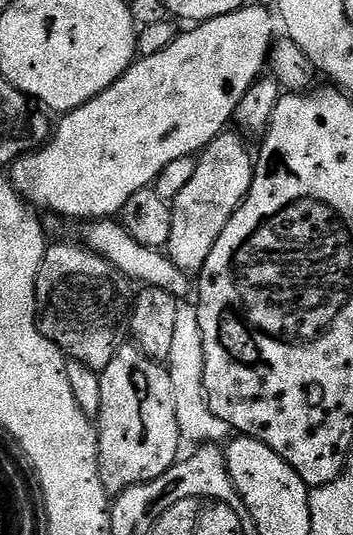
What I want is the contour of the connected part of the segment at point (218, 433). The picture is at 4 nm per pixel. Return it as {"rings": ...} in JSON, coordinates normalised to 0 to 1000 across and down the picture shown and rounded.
{"rings":[[[507,568],[499,591],[496,621],[487,636],[484,660],[473,677],[484,731],[496,738],[496,783],[513,807],[516,826],[550,824],[550,834],[637,828],[652,822],[654,804],[632,783],[620,783],[592,766],[592,750],[581,742],[575,716],[575,619],[564,619],[564,589],[555,568]]]}

